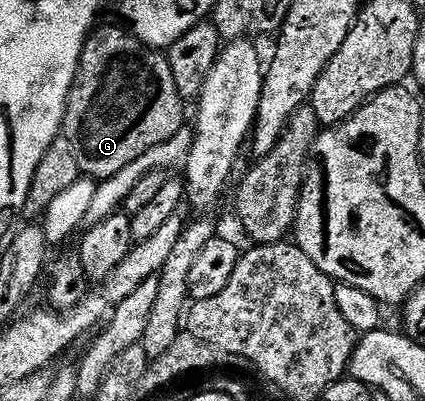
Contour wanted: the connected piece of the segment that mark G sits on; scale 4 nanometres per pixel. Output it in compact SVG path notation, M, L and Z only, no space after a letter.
M124 27L101 28L89 33L83 46L77 77L69 91L65 107L63 136L75 146L77 161L82 173L100 182L119 174L125 166L142 158L153 147L182 135L185 124L186 101L182 100L169 69L166 53L144 47L136 36Z

